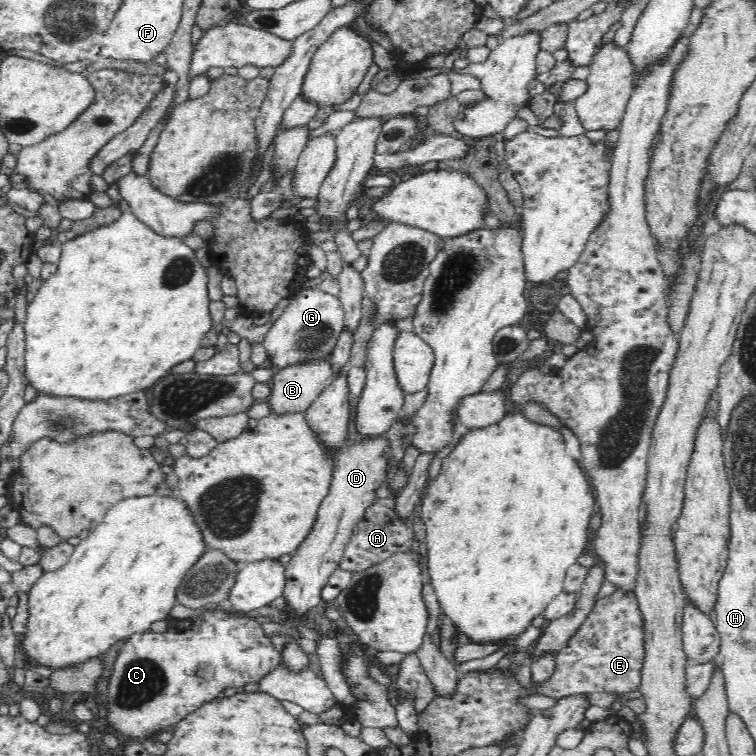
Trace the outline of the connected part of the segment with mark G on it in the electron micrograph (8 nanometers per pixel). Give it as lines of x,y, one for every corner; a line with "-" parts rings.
318,289
302,290
298,296
292,295
274,313
268,330
262,338
262,348
268,362
275,371
294,364
326,361
342,334
343,310
336,296

